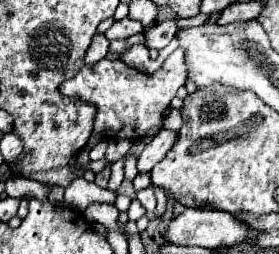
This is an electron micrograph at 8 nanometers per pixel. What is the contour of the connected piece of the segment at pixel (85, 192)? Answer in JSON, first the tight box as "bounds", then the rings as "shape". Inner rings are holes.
{"bounds":[65,178,117,210],"shape":[[[83,178],[73,180],[65,188],[65,206],[71,206],[71,210],[85,210],[91,204],[115,204],[117,194],[105,188],[99,188],[95,182],[87,182]]]}

